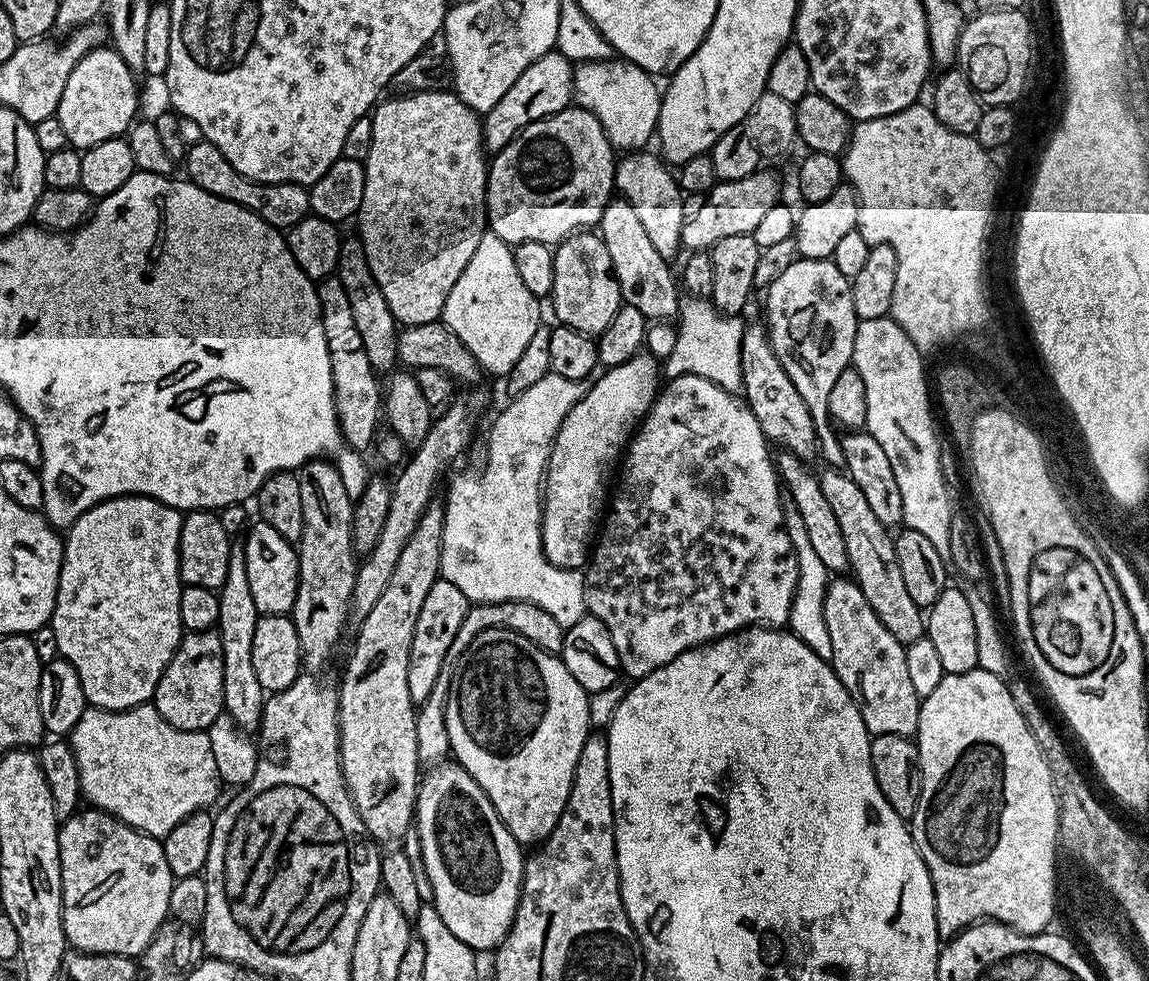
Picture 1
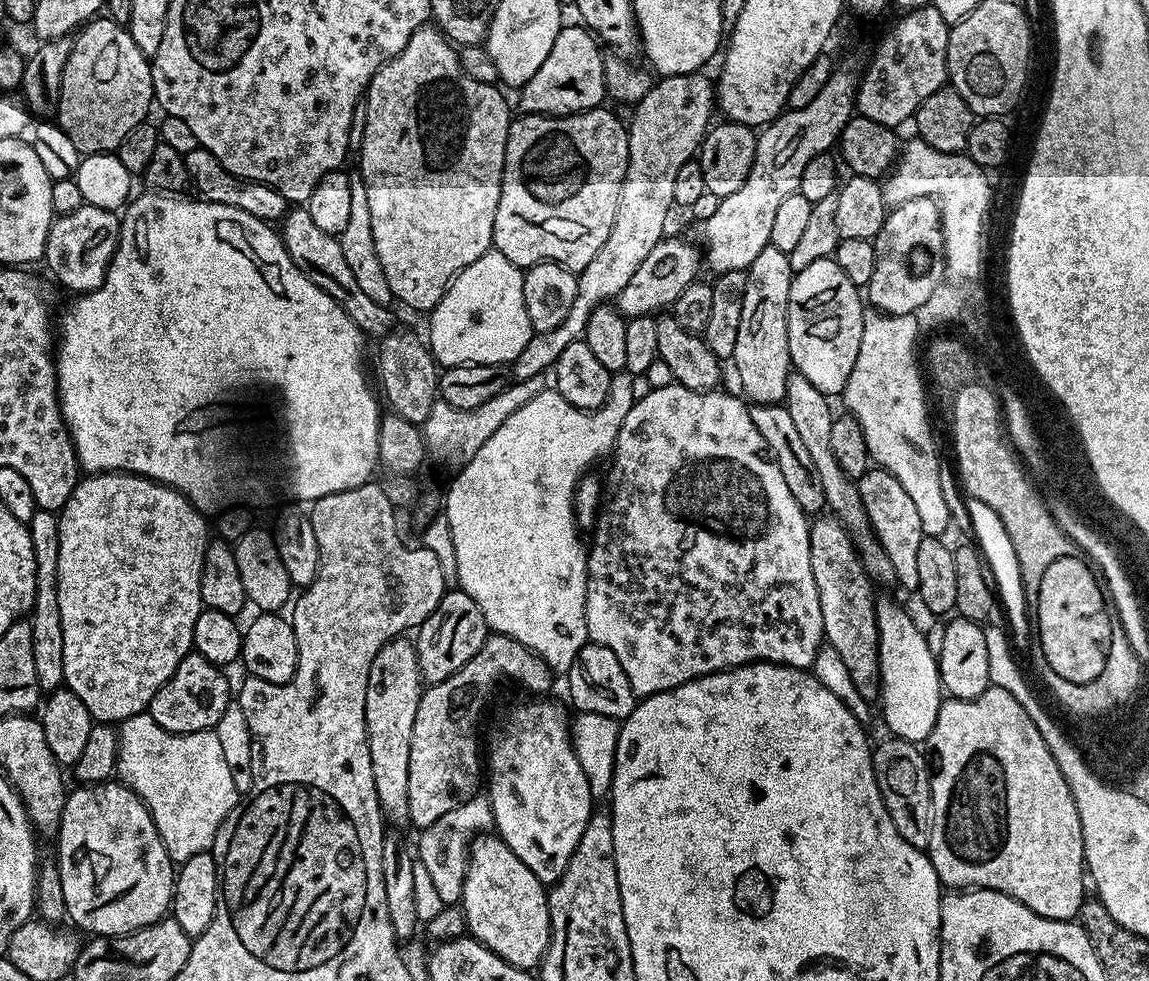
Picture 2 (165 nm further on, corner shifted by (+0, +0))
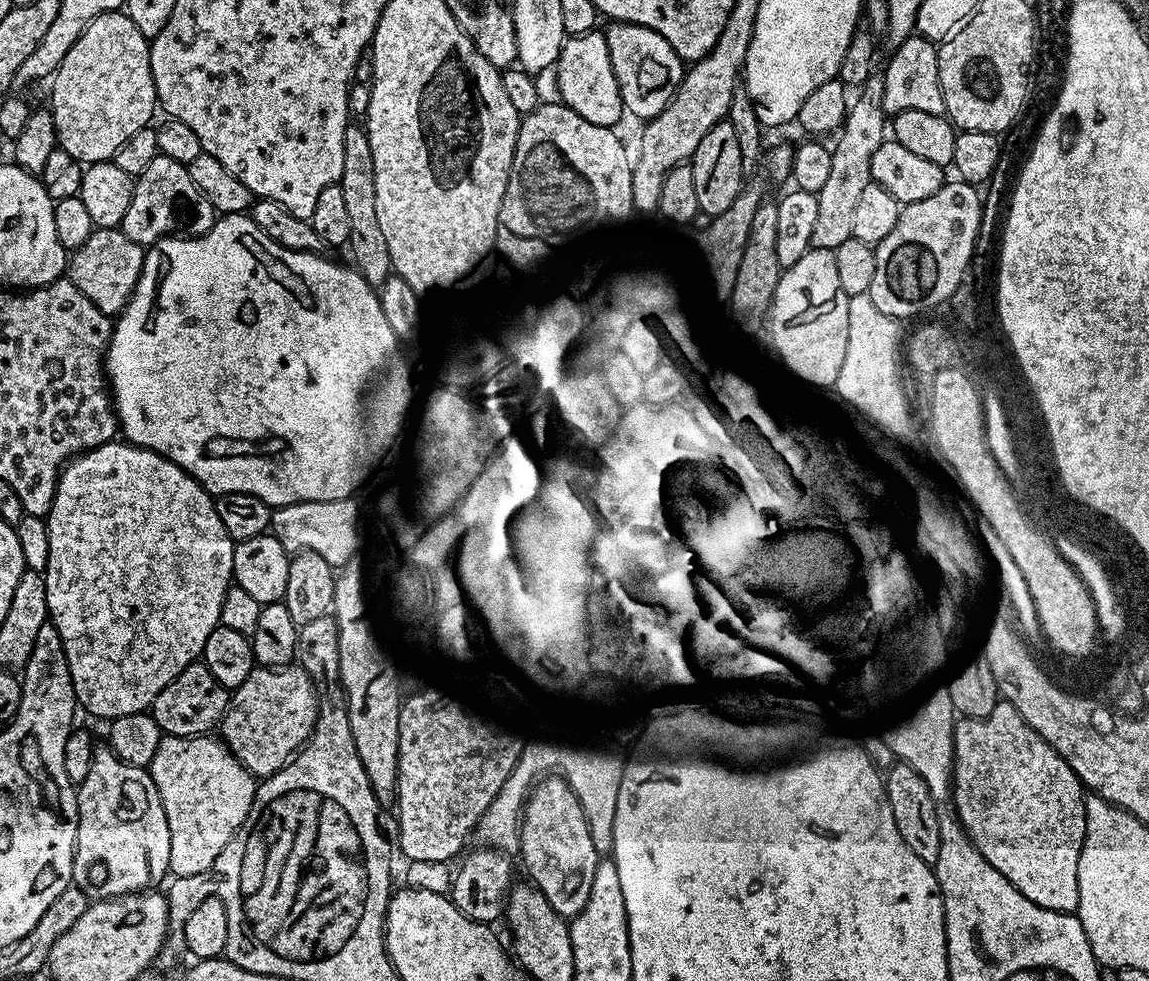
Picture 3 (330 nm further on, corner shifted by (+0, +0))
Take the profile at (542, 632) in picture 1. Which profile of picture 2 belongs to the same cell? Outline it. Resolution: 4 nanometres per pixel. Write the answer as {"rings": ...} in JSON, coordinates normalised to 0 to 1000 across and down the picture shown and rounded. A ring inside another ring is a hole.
{"rings":[[[434,646],[426,647],[425,653],[419,659],[419,663],[416,663],[416,667],[413,667],[413,671],[409,671],[409,675],[406,675],[406,679],[402,679],[402,683],[399,683],[392,691],[388,691],[380,697],[373,697],[370,700],[367,712],[364,716],[364,728],[360,732],[360,752],[357,752],[357,793],[355,794],[355,834],[360,841],[363,840],[363,845],[368,846],[372,844],[376,839],[381,837],[381,834],[395,826],[400,820],[406,818],[411,811],[415,810],[419,803],[419,758],[418,762],[418,754],[414,751],[414,741],[418,738],[418,725],[421,722],[421,708],[425,705],[425,696],[427,695],[431,689],[440,689],[442,693],[446,693],[449,697],[453,697],[456,701],[460,701],[463,704],[462,708],[466,712],[473,710],[477,707],[480,701],[480,692],[482,686],[472,670],[466,665],[461,664],[458,659],[454,659],[454,654],[451,654],[443,648],[437,648]]]}

